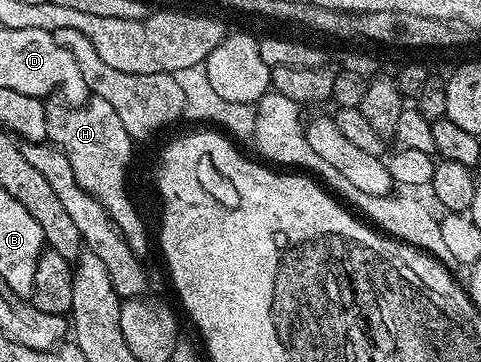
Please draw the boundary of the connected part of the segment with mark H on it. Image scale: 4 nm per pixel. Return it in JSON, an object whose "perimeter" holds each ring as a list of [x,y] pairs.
{"perimeter":[[[90,95],[89,99],[80,106],[58,102],[50,103],[45,109],[47,114],[47,134],[48,143],[59,149],[71,162],[71,174],[75,174],[75,182],[91,196],[98,200],[107,210],[107,214],[119,226],[119,230],[125,236],[125,241],[131,246],[131,250],[138,254],[145,254],[149,248],[149,236],[145,233],[145,220],[137,213],[137,208],[133,205],[133,200],[129,197],[129,163],[133,160],[133,148],[135,141],[123,130],[123,121],[119,119],[119,114],[105,99],[95,95]]]}

